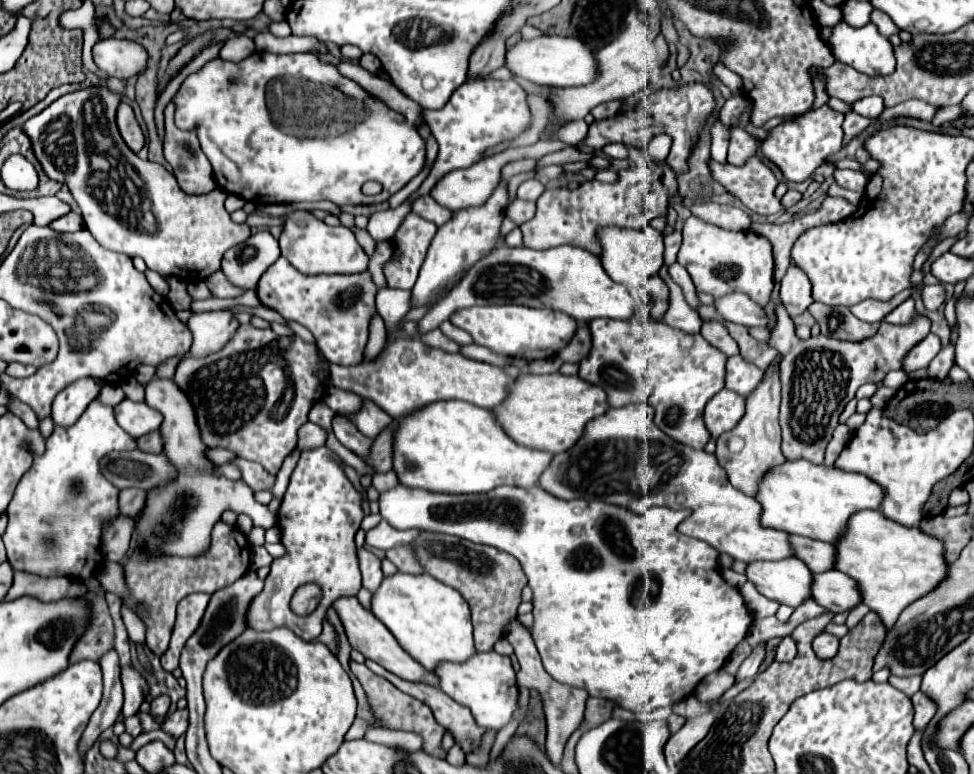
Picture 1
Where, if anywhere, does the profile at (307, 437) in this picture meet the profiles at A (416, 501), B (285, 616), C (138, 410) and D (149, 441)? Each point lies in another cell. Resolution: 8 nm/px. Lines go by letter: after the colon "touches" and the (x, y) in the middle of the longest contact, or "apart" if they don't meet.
A: apart
B: touches (312, 448)
C: apart
D: apart

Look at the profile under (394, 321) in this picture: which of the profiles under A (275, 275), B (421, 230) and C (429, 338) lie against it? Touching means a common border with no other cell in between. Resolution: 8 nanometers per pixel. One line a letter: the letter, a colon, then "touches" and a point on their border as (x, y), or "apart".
A: touches (375, 301)
B: touches (400, 288)
C: apart

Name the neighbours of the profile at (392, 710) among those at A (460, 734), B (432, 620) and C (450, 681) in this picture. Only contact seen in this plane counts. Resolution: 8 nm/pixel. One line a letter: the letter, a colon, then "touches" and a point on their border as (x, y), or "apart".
A: touches (414, 697)
B: apart
C: apart

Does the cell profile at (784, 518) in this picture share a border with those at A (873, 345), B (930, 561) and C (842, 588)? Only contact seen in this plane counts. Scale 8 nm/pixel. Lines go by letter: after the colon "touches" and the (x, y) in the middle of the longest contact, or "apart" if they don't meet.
A: touches (806, 459)
B: touches (849, 518)
C: apart

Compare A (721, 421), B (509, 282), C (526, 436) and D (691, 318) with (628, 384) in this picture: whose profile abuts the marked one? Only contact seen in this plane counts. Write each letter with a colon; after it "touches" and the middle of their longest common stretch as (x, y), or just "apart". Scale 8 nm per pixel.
A: touches (704, 410)
B: touches (618, 318)
C: touches (597, 386)
D: touches (679, 328)

